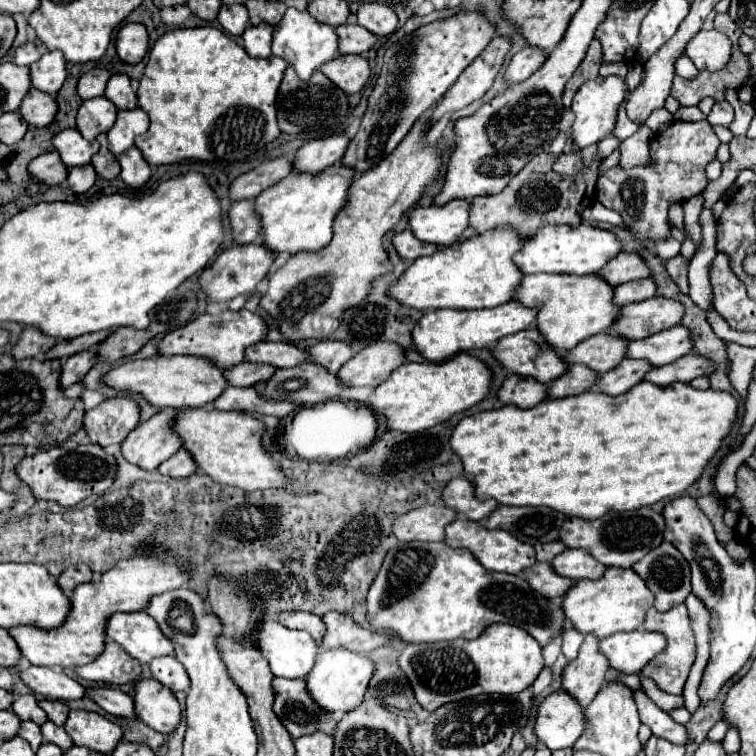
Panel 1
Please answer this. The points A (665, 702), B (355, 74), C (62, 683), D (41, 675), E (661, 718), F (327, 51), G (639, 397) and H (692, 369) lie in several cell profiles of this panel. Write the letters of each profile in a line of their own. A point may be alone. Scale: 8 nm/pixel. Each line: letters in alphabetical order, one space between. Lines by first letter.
A
B
C D
E
F
G
H

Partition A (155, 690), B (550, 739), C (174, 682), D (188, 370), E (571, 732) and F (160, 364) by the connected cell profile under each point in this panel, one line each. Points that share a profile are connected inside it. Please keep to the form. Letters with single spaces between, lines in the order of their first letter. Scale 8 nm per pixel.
A
B E
C
D F

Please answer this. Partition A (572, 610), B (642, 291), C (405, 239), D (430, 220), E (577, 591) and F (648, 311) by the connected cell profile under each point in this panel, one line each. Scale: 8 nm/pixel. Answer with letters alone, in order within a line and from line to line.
A E
B
C
D
F

